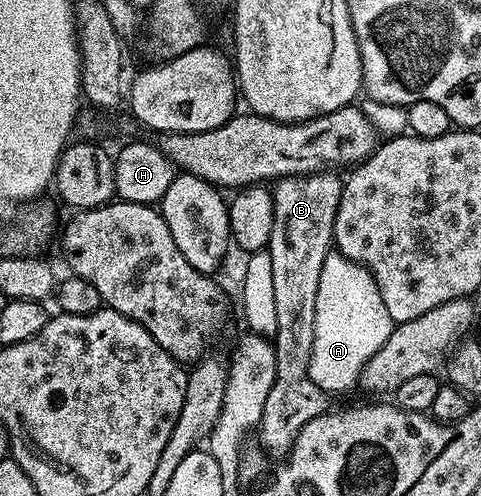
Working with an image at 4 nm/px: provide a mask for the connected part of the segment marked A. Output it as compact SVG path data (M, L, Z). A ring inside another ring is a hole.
M331 252L327 260L323 260L323 272L319 276L319 296L315 304L317 358L311 358L309 365L311 380L329 396L349 390L353 385L356 387L361 369L383 348L394 325L367 267Z

